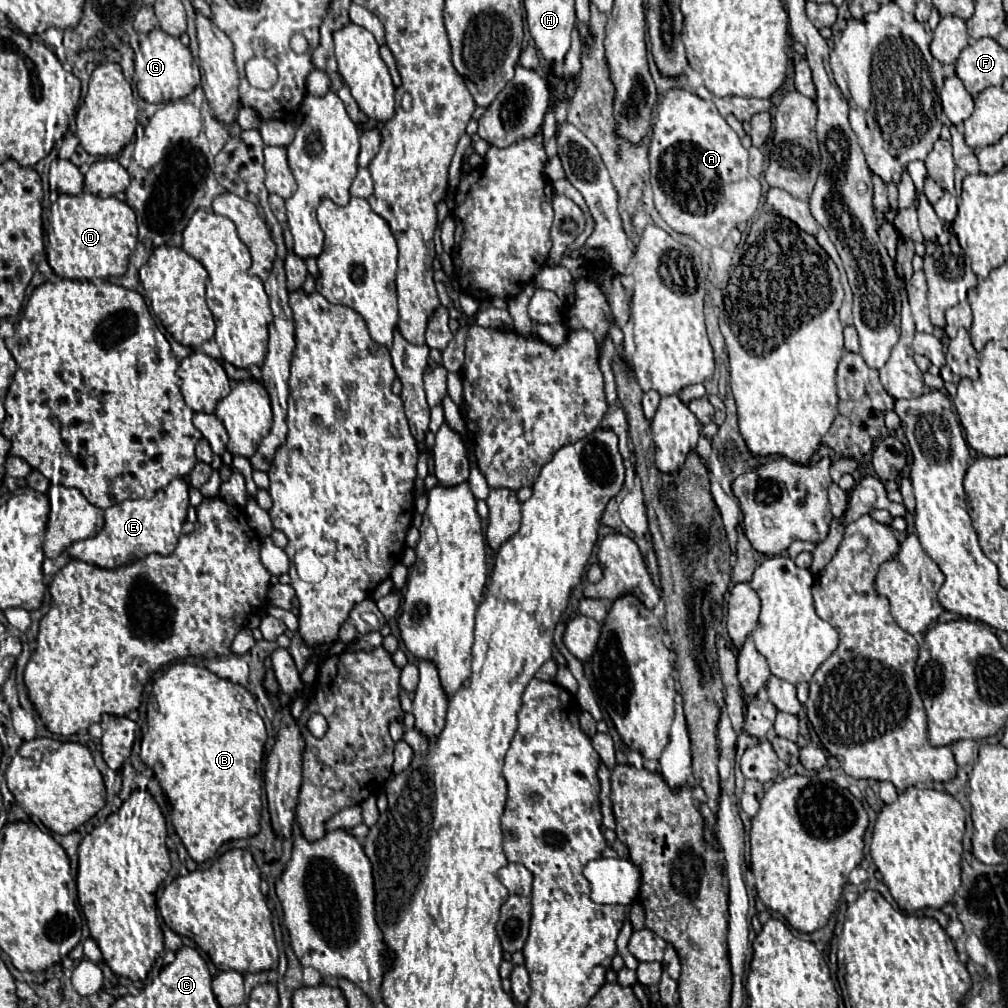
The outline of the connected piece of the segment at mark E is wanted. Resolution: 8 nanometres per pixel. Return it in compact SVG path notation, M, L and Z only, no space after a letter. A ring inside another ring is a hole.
M171 480L167 488L159 490L151 500L125 500L105 510L105 526L103 530L87 540L75 542L67 552L71 558L95 564L99 568L117 568L127 564L131 558L143 558L151 552L171 554L181 536L183 522L187 518L189 506L189 486L185 480Z

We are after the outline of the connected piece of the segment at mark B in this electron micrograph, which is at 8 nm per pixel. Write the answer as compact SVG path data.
M177 662L153 682L147 704L147 734L143 736L141 760L153 768L171 804L171 822L195 862L209 860L223 842L249 838L259 832L263 794L263 746L267 730L257 714L255 696L231 680L219 678L205 666Z

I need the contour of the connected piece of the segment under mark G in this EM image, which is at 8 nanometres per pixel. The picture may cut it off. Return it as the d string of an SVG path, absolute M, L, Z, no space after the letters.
M155 28L153 32L141 38L141 46L135 53L134 68L133 82L137 86L137 94L151 104L177 100L191 94L193 88L199 85L201 78L199 68L191 56L191 50L183 46L179 38L169 36L161 28Z

